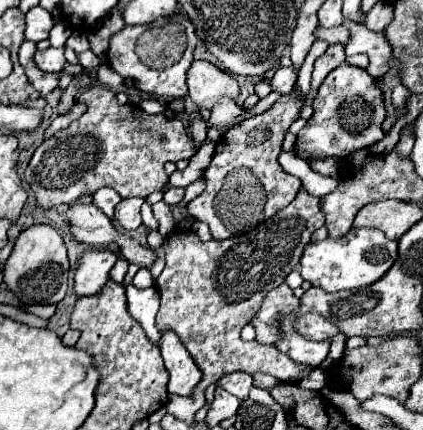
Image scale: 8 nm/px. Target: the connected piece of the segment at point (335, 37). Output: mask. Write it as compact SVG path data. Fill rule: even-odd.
M338 25L338 27L330 27L330 29L326 29L326 27L316 27L314 29L314 37L316 39L322 39L322 41L326 41L326 43L342 43L342 45L346 45L346 39L348 39L348 31L346 31L346 27L344 25Z

